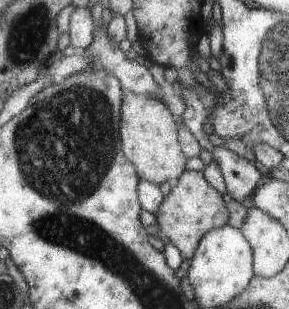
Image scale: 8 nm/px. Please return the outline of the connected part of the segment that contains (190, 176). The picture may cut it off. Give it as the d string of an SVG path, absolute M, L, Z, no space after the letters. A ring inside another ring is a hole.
M185 170L184 174L178 181L173 184L172 191L166 195L164 203L162 203L158 213L155 213L158 227L168 237L169 241L178 248L183 259L192 260L196 251L199 250L200 241L204 239L204 235L208 235L210 231L228 225L228 217L230 217L230 209L228 209L227 200L224 195L220 195L219 189L208 183L208 179L204 177L202 171Z

